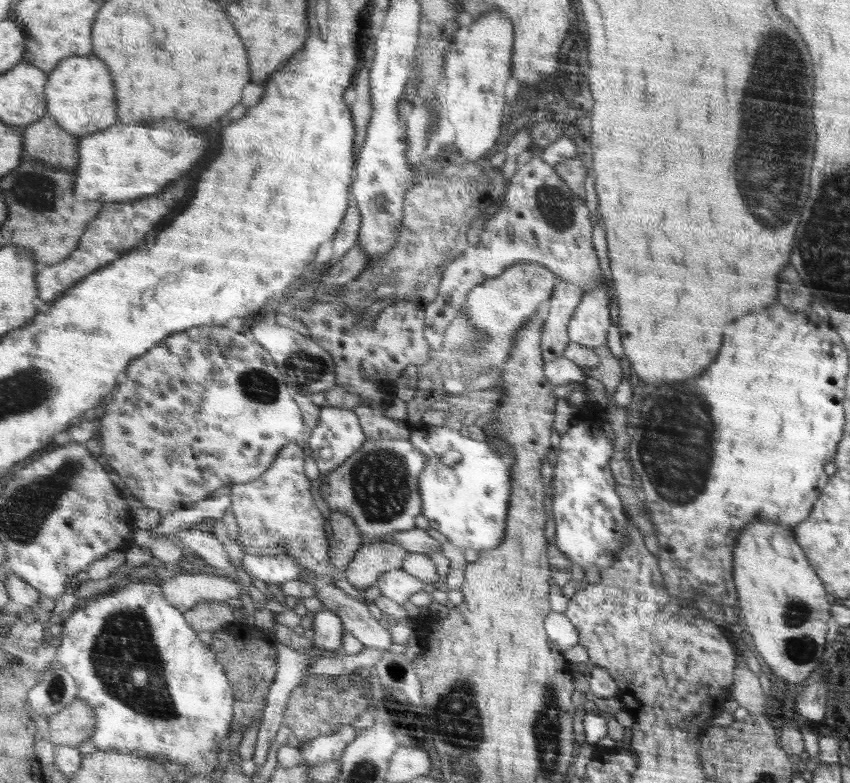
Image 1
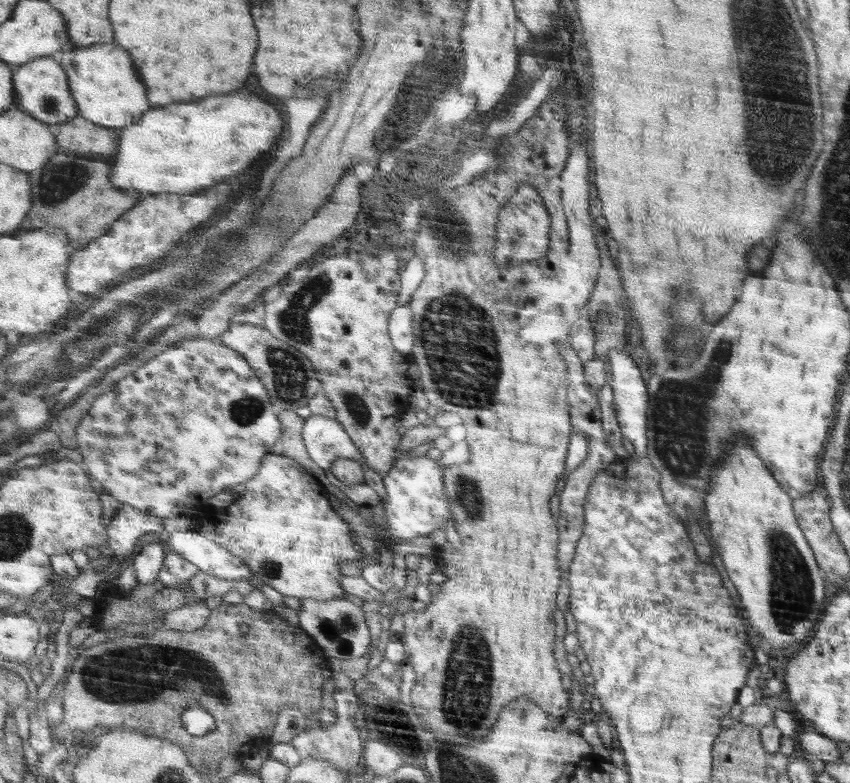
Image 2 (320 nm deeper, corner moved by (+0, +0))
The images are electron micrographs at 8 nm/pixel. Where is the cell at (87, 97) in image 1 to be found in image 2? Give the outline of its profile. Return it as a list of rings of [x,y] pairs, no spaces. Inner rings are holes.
[[[114,44],[78,47],[54,54],[63,63],[80,107],[80,115],[100,126],[124,129],[138,124],[152,110],[148,86],[140,78],[134,58],[124,46]]]

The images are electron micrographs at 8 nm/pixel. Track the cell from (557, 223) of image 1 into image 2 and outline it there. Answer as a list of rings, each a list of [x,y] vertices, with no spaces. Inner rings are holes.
[[[522,182],[517,191],[511,196],[511,200],[499,212],[499,222],[496,225],[495,238],[498,245],[495,247],[495,261],[497,265],[510,266],[526,262],[526,260],[538,260],[546,257],[550,250],[550,232],[552,218],[547,210],[538,189],[531,183]]]

